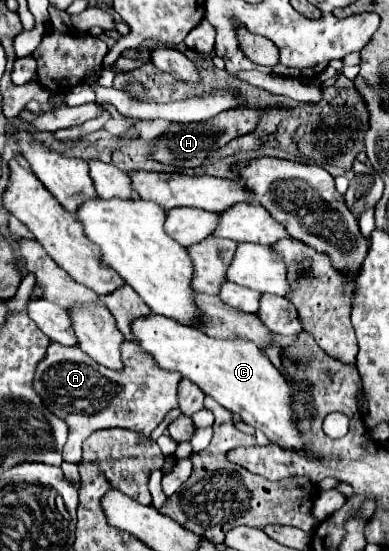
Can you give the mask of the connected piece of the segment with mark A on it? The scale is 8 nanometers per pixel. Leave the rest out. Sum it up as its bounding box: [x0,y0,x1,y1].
[34,341,182,463]

